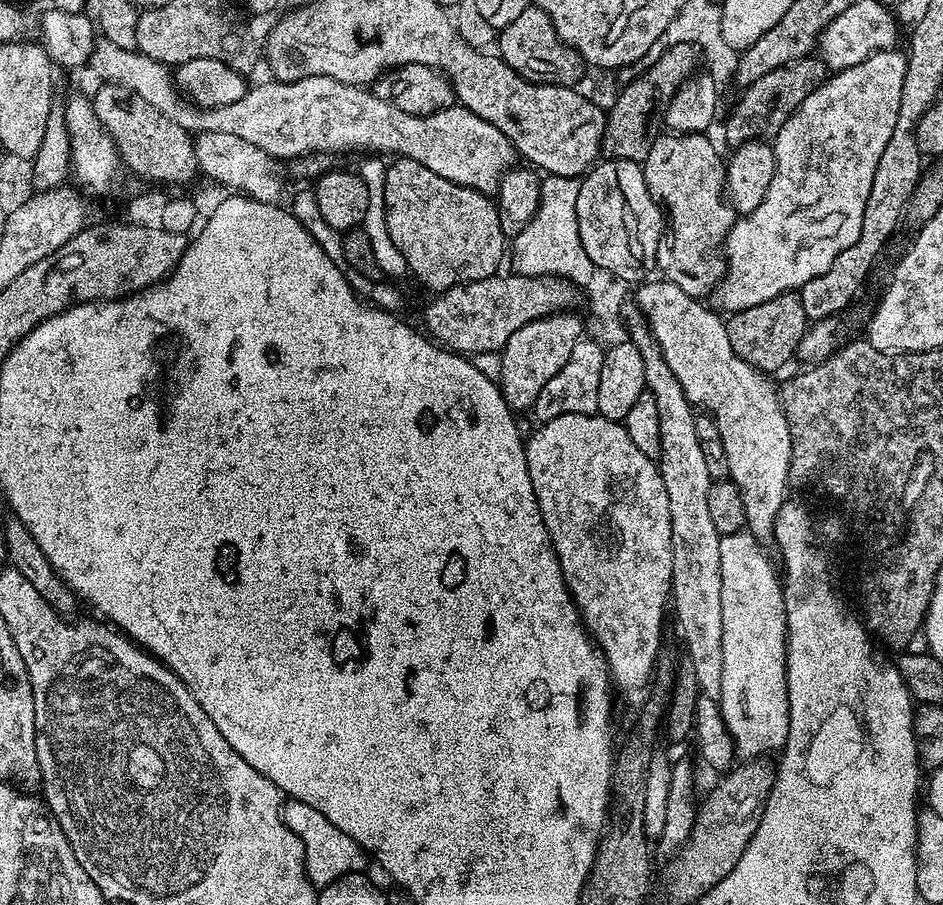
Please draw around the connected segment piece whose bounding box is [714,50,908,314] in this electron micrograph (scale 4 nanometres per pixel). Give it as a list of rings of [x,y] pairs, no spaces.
[[[889,50],[886,52],[876,52],[870,58],[866,58],[862,62],[858,62],[858,66],[850,66],[849,68],[839,69],[835,74],[829,75],[828,80],[822,86],[818,86],[818,90],[814,90],[814,94],[810,94],[798,106],[798,110],[794,110],[794,114],[790,114],[790,118],[786,118],[784,125],[779,128],[774,137],[774,147],[776,149],[776,169],[774,170],[774,178],[770,182],[770,190],[767,198],[762,202],[762,206],[758,206],[758,210],[741,215],[729,230],[727,238],[722,245],[722,255],[724,258],[724,277],[720,280],[718,287],[715,289],[715,299],[720,299],[719,307],[725,313],[741,312],[750,306],[758,306],[758,302],[770,302],[770,298],[778,298],[778,294],[783,292],[796,292],[806,282],[810,282],[810,278],[818,278],[818,274],[826,274],[826,270],[830,270],[830,266],[834,262],[834,258],[838,258],[838,254],[842,254],[842,250],[846,250],[849,246],[854,246],[854,242],[858,242],[858,234],[862,234],[862,214],[866,210],[866,198],[870,198],[870,186],[874,186],[874,170],[878,170],[878,158],[882,158],[882,150],[886,150],[886,142],[890,142],[890,134],[894,134],[894,122],[898,122],[898,106],[902,102],[902,82],[906,78],[906,66],[908,65],[908,57],[903,51]]]

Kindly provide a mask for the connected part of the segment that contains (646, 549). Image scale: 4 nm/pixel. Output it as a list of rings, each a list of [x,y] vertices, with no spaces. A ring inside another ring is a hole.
[[[566,412],[552,421],[541,423],[536,433],[526,440],[526,466],[530,470],[530,482],[534,486],[534,494],[538,498],[538,510],[542,510],[542,522],[546,522],[546,530],[550,534],[550,542],[554,546],[554,554],[560,563],[564,581],[576,609],[580,611],[580,619],[588,629],[597,648],[604,654],[608,663],[610,679],[617,689],[640,688],[653,679],[653,668],[656,666],[660,647],[660,627],[664,624],[664,604],[669,603],[672,590],[671,582],[671,524],[669,499],[665,483],[662,482],[657,461],[646,458],[638,446],[626,434],[623,423],[619,420],[607,420],[599,414],[584,412]]]

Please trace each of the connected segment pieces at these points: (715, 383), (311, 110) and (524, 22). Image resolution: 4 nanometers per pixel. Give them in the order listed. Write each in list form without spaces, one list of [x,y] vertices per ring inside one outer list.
[[[652,278],[641,283],[634,297],[634,303],[644,315],[652,337],[661,347],[666,363],[673,370],[681,383],[682,390],[690,404],[703,410],[718,426],[718,434],[722,438],[722,446],[726,450],[726,466],[728,476],[742,494],[742,506],[746,510],[744,523],[752,537],[761,542],[773,539],[774,526],[778,518],[778,510],[789,499],[788,470],[792,461],[792,439],[790,426],[786,422],[784,406],[780,402],[777,385],[772,385],[773,377],[766,372],[759,372],[750,362],[742,362],[738,354],[734,354],[734,346],[730,346],[728,325],[719,311],[711,312],[707,303],[697,297],[686,294],[682,286],[674,286],[663,278]]]
[[[100,38],[97,39],[90,68],[93,68],[101,77],[101,81],[109,84],[120,84],[123,88],[128,88],[134,96],[138,98],[146,98],[146,102],[150,102],[150,106],[154,106],[154,110],[162,110],[162,114],[166,114],[166,118],[170,118],[174,122],[178,122],[178,126],[182,126],[190,134],[198,132],[221,132],[222,134],[238,134],[238,138],[243,138],[245,142],[250,142],[254,146],[258,146],[258,150],[266,150],[266,154],[275,156],[277,161],[287,162],[293,160],[295,156],[310,156],[313,152],[327,152],[329,154],[337,154],[336,152],[364,152],[360,154],[385,154],[389,152],[389,157],[403,158],[405,160],[413,160],[414,162],[422,162],[422,166],[426,166],[426,170],[434,170],[434,174],[438,174],[438,178],[446,178],[450,182],[454,182],[458,186],[466,186],[473,188],[485,194],[496,194],[500,188],[500,180],[504,175],[511,171],[517,163],[518,157],[516,147],[510,142],[510,138],[506,138],[506,134],[502,134],[502,130],[498,130],[498,126],[494,126],[490,122],[486,122],[486,118],[478,118],[478,114],[474,114],[470,110],[453,106],[443,108],[429,116],[415,116],[414,114],[406,114],[402,110],[398,110],[398,106],[390,106],[390,102],[386,102],[382,98],[378,98],[375,91],[369,90],[367,87],[359,84],[343,84],[334,78],[326,78],[325,76],[315,76],[314,78],[302,78],[301,80],[286,80],[283,82],[271,82],[272,84],[260,84],[249,87],[248,92],[238,98],[238,102],[230,102],[230,106],[218,106],[217,108],[199,108],[198,105],[189,102],[178,91],[173,73],[170,71],[169,65],[159,64],[154,62],[154,58],[146,58],[142,53],[135,50],[122,50],[118,46],[114,46],[114,42]]]
[[[529,6],[514,18],[507,26],[499,29],[500,49],[498,55],[507,62],[514,71],[528,80],[535,80],[537,84],[563,84],[575,86],[586,75],[584,59],[564,44],[554,30],[554,22],[546,13],[535,6]]]

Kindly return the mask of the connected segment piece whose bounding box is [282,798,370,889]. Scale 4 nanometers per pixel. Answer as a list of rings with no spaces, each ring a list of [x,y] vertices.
[[[291,798],[285,799],[282,804],[284,821],[294,834],[298,834],[298,842],[302,842],[304,851],[304,872],[308,875],[309,885],[317,889],[324,888],[330,882],[342,878],[351,872],[364,872],[367,864],[370,864],[370,857],[364,851],[364,847],[350,834],[342,834],[326,814],[318,814],[314,806],[306,806],[306,802],[298,802]]]

